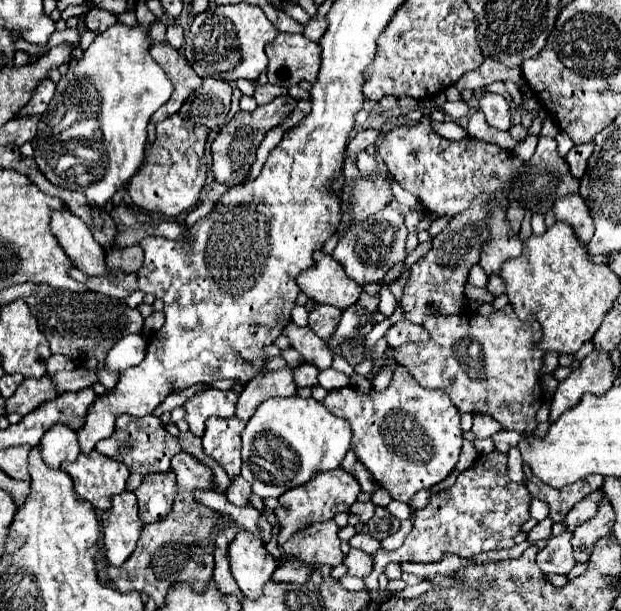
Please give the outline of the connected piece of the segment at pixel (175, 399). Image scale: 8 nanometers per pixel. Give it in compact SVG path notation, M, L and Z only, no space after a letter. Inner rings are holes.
M196 384L190 388L181 390L180 392L173 392L168 395L164 401L156 408L156 416L160 417L164 412L171 412L175 407L183 406L188 398L192 397L198 392L203 392L208 388L207 384ZM166 404L166 406L164 406Z

